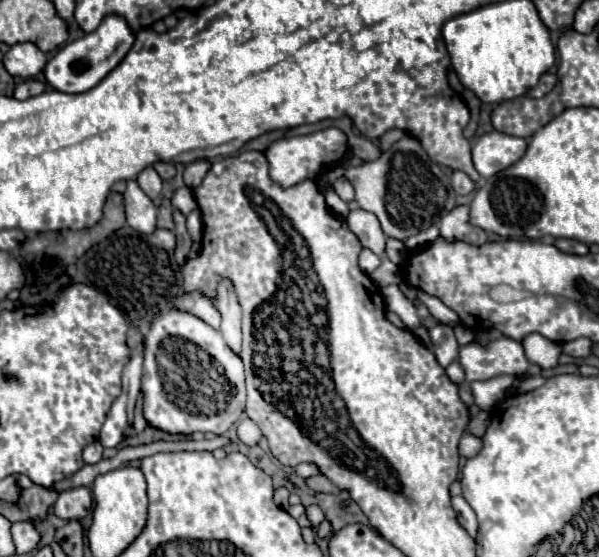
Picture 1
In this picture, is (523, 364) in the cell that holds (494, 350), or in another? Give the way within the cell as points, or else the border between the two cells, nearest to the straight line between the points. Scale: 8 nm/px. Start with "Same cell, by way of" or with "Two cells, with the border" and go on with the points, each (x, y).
Same cell, by way of (499, 349), (510, 364)

